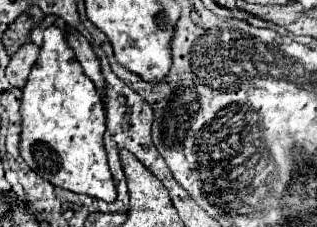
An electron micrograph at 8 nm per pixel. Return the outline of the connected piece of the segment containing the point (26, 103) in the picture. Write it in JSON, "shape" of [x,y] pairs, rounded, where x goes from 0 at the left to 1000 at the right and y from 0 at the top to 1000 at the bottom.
{"shape":[[[167,110],[136,154],[129,233],[73,383],[66,692],[155,806],[350,894],[363,885],[363,806],[325,648],[325,445],[293,357],[262,322],[199,137]]]}

